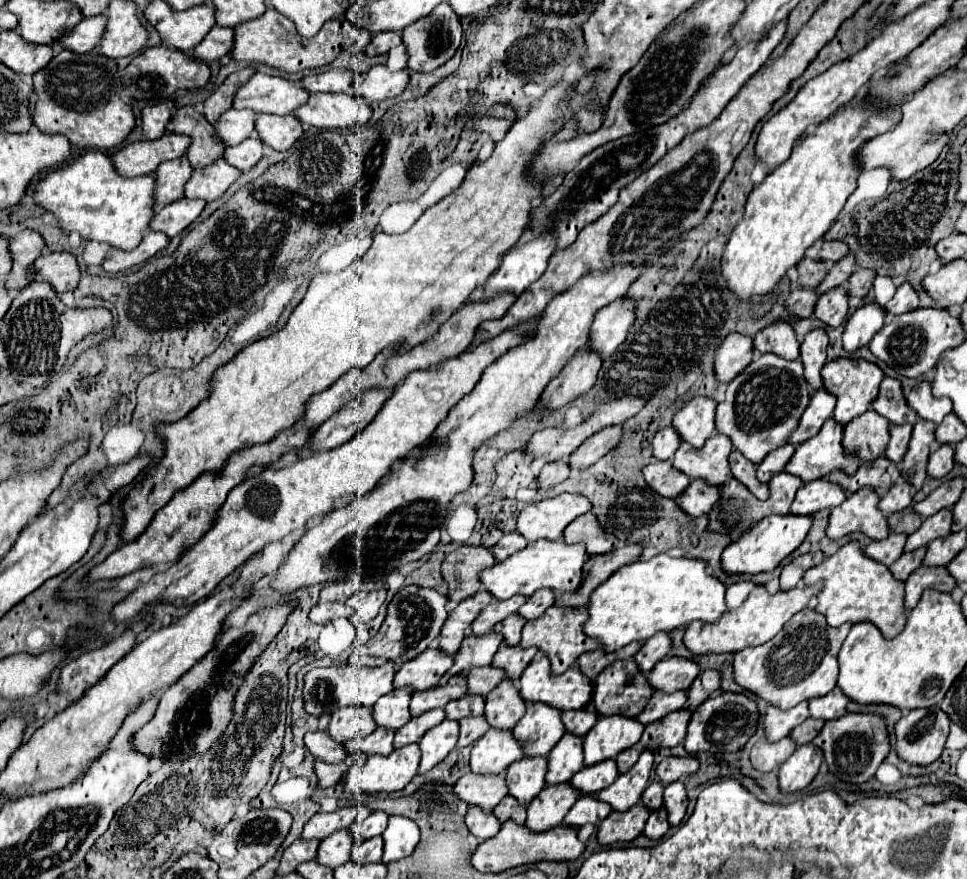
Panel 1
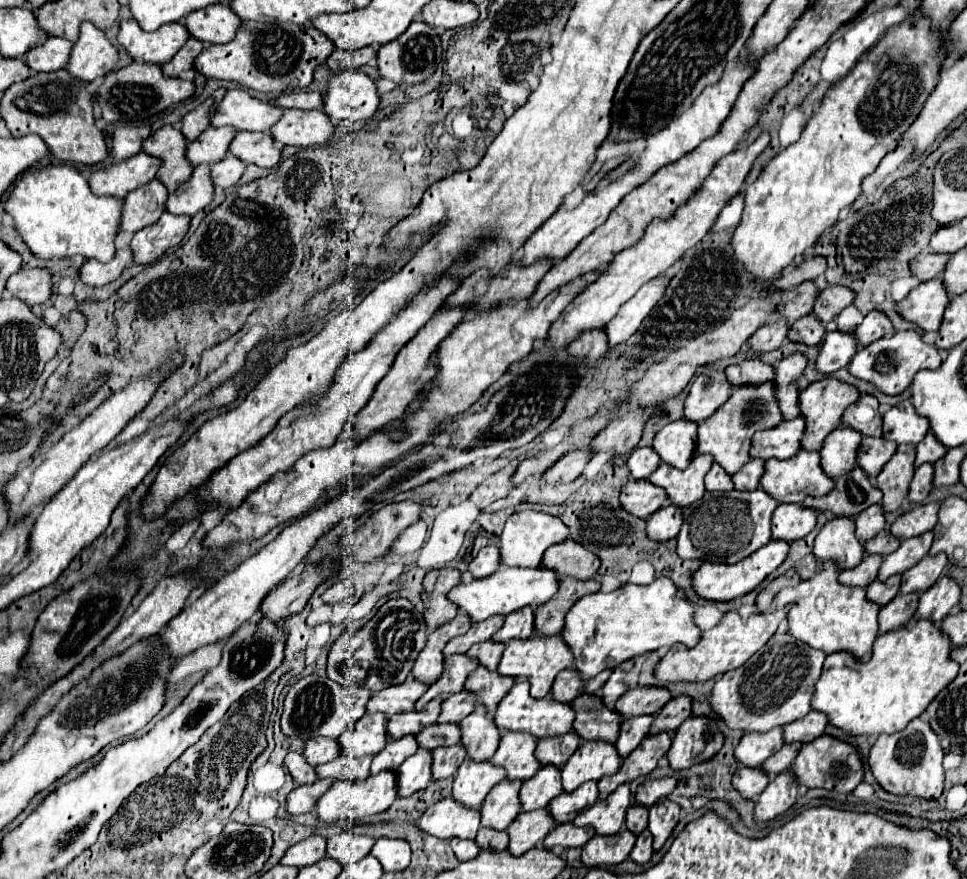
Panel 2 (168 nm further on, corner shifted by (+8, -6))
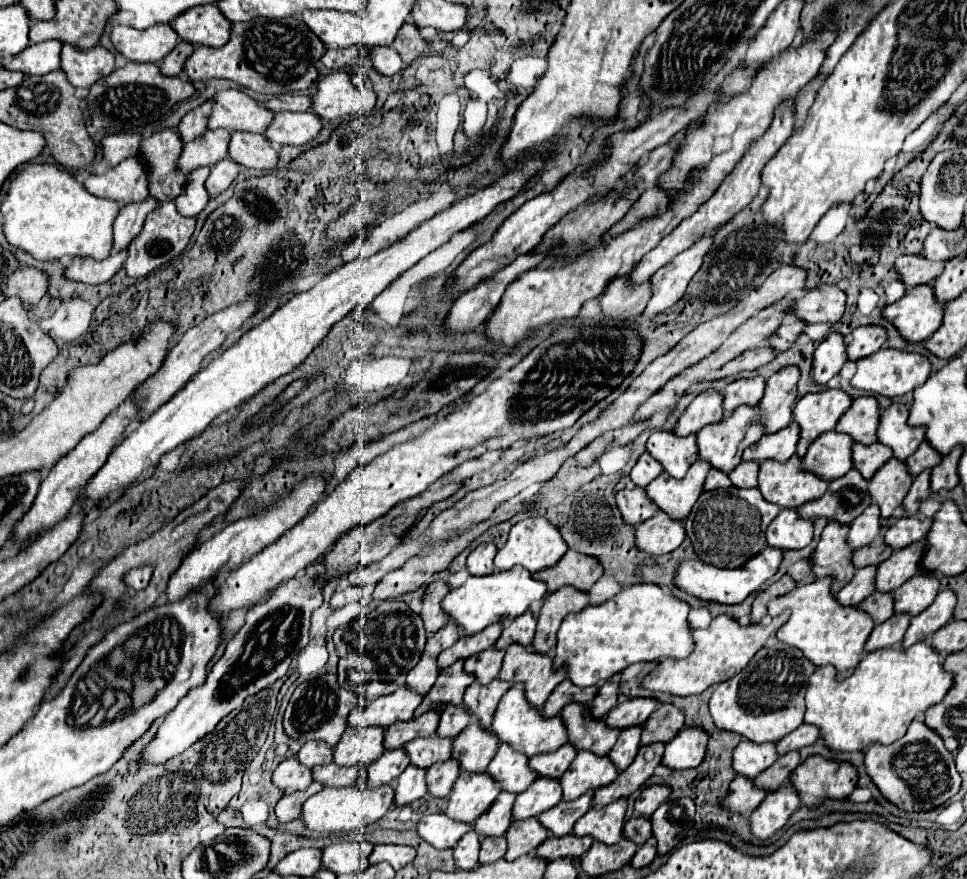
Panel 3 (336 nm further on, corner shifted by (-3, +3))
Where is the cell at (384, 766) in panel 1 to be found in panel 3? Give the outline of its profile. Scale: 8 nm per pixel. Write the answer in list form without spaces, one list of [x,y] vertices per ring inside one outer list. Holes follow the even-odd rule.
[[[383,784],[379,788],[361,788],[361,786],[343,786],[343,788],[323,788],[321,792],[313,794],[303,804],[303,820],[315,832],[351,832],[361,830],[367,824],[379,820],[391,806],[395,798],[393,784]]]

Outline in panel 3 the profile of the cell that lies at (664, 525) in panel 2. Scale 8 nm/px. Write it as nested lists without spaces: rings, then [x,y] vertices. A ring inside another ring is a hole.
[[[659,510],[653,518],[637,526],[637,548],[649,554],[667,554],[675,550],[685,538],[685,520],[673,520],[667,512]]]

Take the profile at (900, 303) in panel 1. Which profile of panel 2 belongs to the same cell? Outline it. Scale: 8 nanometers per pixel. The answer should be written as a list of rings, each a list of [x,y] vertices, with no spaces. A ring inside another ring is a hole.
[[[872,311],[864,317],[864,321],[856,329],[854,337],[856,337],[858,345],[864,347],[864,345],[870,345],[872,341],[878,341],[880,337],[888,337],[888,333],[894,333],[892,323],[888,321],[888,317],[880,311]]]

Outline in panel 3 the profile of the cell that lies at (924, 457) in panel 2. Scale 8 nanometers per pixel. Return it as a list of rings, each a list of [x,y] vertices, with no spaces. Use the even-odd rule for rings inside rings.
[[[923,442],[909,458],[907,458],[907,468],[913,476],[917,476],[919,472],[923,472],[925,468],[933,468],[935,464],[941,462],[943,456],[939,456],[939,452],[935,452],[935,448],[931,448],[929,442]]]

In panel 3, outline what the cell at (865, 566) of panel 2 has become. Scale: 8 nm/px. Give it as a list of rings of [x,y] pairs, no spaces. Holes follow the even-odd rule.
[[[865,566],[859,568],[857,574],[849,584],[845,584],[837,596],[841,604],[859,604],[875,590],[875,578],[877,578],[877,566]]]

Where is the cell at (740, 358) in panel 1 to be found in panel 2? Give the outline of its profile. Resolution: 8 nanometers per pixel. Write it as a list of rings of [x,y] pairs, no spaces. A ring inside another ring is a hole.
[[[704,369],[694,379],[690,393],[684,401],[684,419],[700,423],[712,417],[712,413],[716,413],[716,409],[724,405],[728,397],[730,397],[730,383],[726,381],[724,371]]]

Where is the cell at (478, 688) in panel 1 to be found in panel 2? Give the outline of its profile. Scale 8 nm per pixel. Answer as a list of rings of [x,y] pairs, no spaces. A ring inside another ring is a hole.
[[[460,691],[456,695],[450,695],[442,703],[442,711],[436,723],[460,723],[474,711],[474,705],[476,705],[476,695],[470,691]]]

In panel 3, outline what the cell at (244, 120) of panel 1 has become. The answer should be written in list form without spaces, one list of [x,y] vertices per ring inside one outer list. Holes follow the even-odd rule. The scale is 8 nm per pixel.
[[[225,128],[207,130],[197,140],[191,140],[191,142],[185,144],[177,166],[185,174],[189,174],[191,170],[195,170],[199,166],[213,166],[213,164],[217,164],[219,160],[227,158],[229,138],[231,138],[231,134]]]

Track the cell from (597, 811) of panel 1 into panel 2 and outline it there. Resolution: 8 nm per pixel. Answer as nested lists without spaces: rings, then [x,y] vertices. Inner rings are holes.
[[[572,823],[560,825],[548,833],[544,839],[544,849],[570,849],[584,847],[586,841],[594,835],[592,827],[574,827]]]

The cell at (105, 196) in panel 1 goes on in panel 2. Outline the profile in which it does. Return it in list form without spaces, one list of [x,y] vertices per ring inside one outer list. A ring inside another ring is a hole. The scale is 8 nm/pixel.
[[[70,165],[26,171],[6,199],[4,211],[12,215],[16,233],[38,259],[48,261],[82,255],[84,259],[108,263],[114,257],[114,237],[120,225],[122,201],[94,195],[88,181]]]

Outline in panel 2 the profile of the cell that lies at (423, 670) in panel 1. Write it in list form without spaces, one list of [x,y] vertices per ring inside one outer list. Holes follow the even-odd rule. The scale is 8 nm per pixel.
[[[408,677],[404,685],[394,685],[390,689],[382,689],[374,693],[366,705],[366,713],[384,713],[386,717],[396,713],[412,711],[414,703],[426,693],[428,685],[422,685],[414,677]]]

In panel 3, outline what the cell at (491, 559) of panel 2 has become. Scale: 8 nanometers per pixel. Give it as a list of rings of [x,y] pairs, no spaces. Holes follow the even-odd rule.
[[[483,542],[479,544],[467,558],[467,570],[475,576],[485,576],[495,572],[493,558],[497,554],[497,546],[493,542]]]

